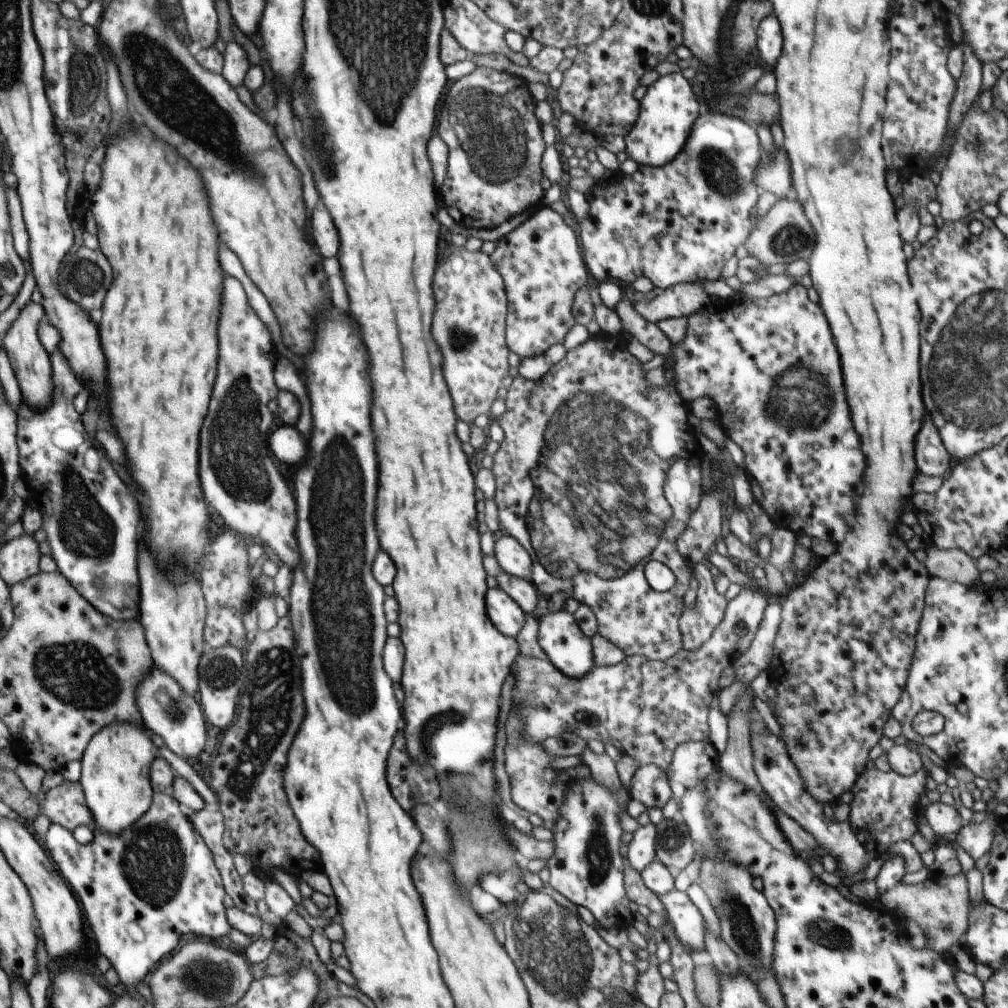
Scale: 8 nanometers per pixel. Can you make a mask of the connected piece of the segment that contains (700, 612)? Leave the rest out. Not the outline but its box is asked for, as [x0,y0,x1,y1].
[679,563,729,651]

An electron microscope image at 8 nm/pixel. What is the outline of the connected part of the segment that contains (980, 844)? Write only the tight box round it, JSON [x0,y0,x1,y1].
[955,811,997,861]

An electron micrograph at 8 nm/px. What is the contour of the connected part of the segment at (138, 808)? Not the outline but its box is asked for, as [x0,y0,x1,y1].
[79,723,158,834]

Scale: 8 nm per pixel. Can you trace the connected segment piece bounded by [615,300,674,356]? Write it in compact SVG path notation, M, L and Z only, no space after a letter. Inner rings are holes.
M621 300L615 311L624 330L637 338L644 346L647 346L654 354L669 356L673 352L672 341L658 328L656 323L648 322L636 312L634 302Z

